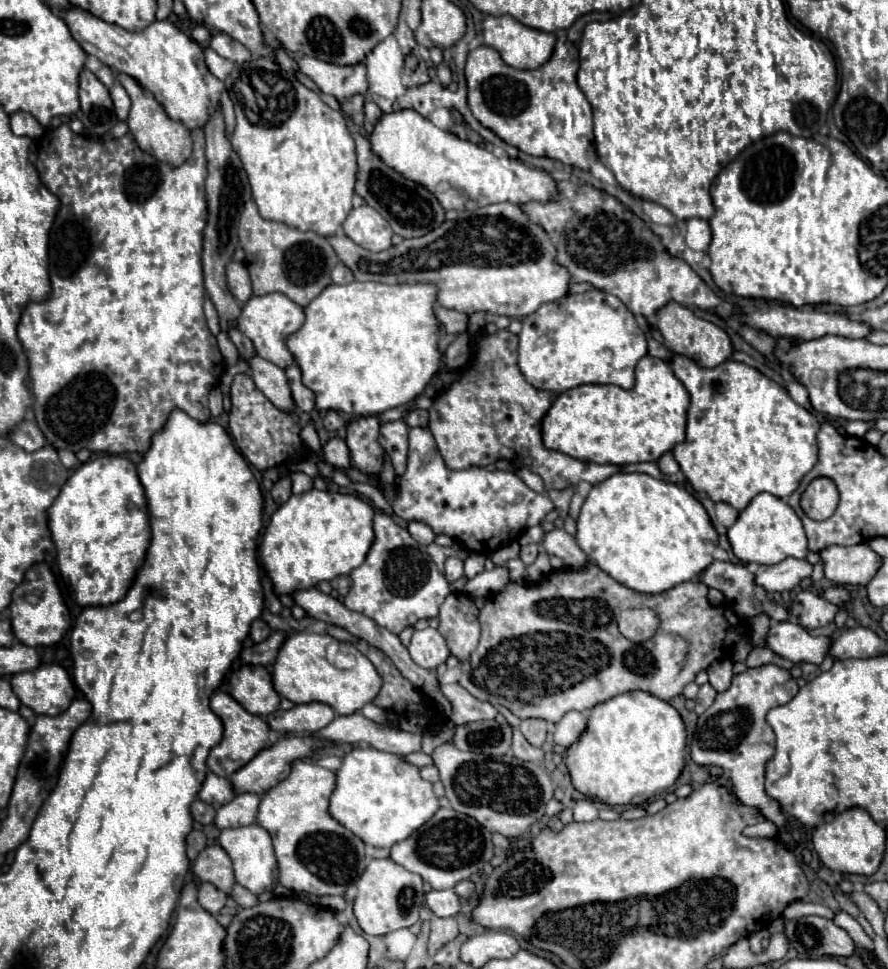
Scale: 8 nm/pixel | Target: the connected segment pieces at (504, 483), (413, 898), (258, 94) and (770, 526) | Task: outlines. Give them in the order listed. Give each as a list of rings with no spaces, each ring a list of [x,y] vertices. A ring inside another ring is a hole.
[[[411,427],[407,471],[399,479],[399,497],[393,501],[393,511],[407,523],[421,521],[429,525],[435,535],[449,535],[467,551],[489,555],[509,545],[527,527],[539,525],[553,511],[553,501],[531,491],[511,471],[487,471],[485,467],[451,471],[443,463],[431,431]]]
[[[391,859],[369,861],[365,873],[357,883],[357,897],[353,903],[355,917],[367,935],[387,935],[391,931],[411,927],[419,921],[419,907],[423,905],[423,879]]]
[[[255,59],[237,65],[225,79],[225,87],[235,105],[237,125],[231,137],[231,145],[239,155],[253,189],[253,199],[265,219],[281,221],[301,231],[313,231],[317,235],[335,235],[343,219],[351,211],[353,187],[355,187],[355,141],[351,139],[343,113],[327,107],[319,93],[303,85],[293,73],[281,71],[279,65],[255,67]]]
[[[771,493],[755,495],[755,499],[751,499],[751,503],[739,513],[735,525],[727,529],[727,537],[735,557],[741,559],[743,563],[775,565],[787,557],[805,559],[807,555],[807,537],[801,519],[785,501]]]

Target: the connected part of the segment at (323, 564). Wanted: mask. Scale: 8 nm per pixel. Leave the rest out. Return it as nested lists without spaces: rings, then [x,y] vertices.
[[[319,489],[291,495],[289,501],[273,513],[259,545],[259,559],[273,583],[275,595],[293,595],[295,591],[317,587],[321,581],[331,581],[337,575],[349,575],[355,567],[359,567],[373,543],[373,515],[375,509],[371,507],[371,503],[353,495],[329,493]]]

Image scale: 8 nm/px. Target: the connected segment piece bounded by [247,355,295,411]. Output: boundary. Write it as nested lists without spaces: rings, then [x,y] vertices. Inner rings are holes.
[[[257,355],[251,357],[247,363],[251,367],[251,379],[267,395],[267,399],[271,399],[271,403],[275,403],[275,407],[283,411],[293,411],[295,405],[291,399],[291,391],[287,387],[285,371]]]

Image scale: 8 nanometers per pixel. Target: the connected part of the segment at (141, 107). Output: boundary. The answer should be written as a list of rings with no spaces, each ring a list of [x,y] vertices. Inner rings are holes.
[[[115,73],[115,77],[119,79],[119,83],[125,87],[125,91],[131,97],[131,111],[127,117],[127,125],[129,125],[129,131],[133,133],[139,149],[163,163],[169,163],[171,167],[183,165],[191,157],[191,147],[193,147],[191,131],[183,123],[171,121],[167,117],[165,109],[155,101],[155,97],[147,89],[143,89],[133,77],[123,75],[123,73]]]

